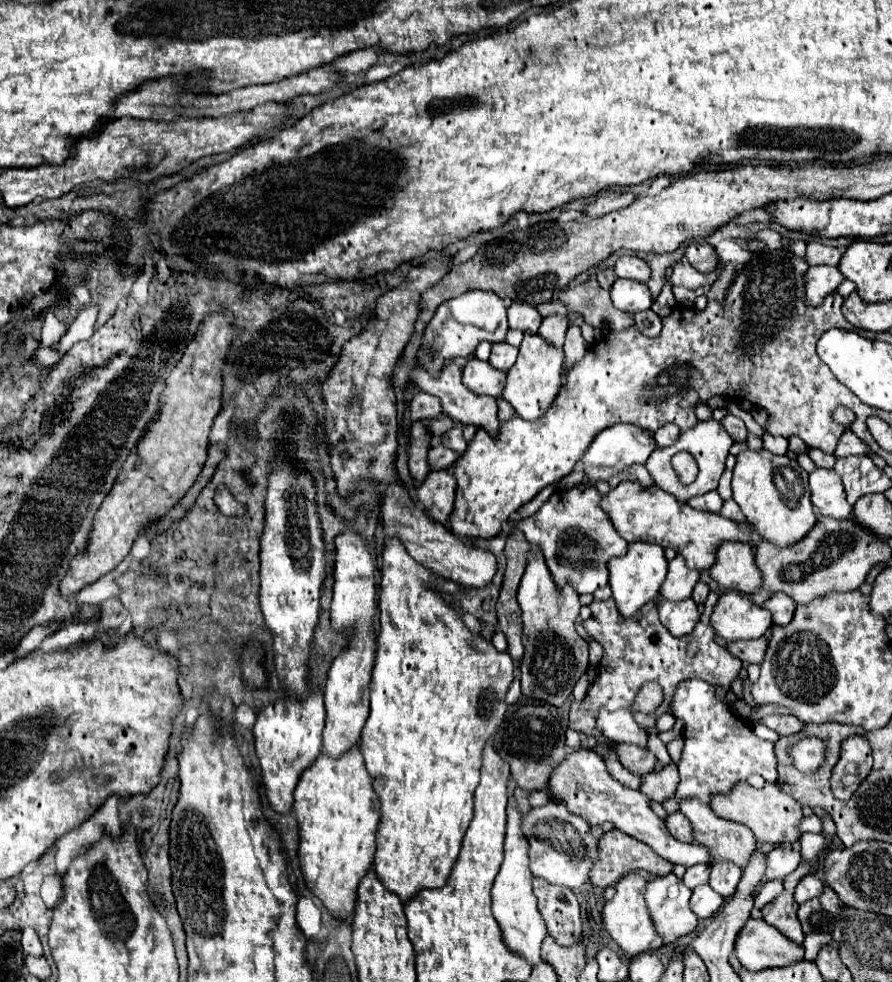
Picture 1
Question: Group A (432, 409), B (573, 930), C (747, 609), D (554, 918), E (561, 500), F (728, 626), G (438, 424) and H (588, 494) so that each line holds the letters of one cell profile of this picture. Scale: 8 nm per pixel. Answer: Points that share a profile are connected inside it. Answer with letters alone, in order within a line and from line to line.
A
B D
C F
E H
G

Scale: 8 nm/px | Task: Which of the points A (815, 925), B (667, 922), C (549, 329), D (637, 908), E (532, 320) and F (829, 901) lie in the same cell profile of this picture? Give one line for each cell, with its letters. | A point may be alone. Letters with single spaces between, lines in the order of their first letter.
A F
B
C
D
E

